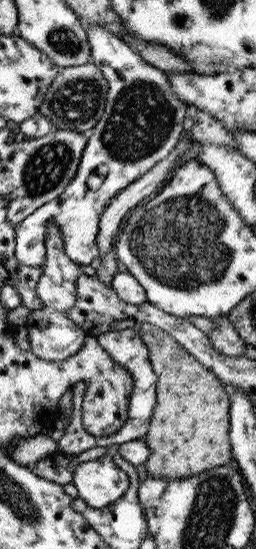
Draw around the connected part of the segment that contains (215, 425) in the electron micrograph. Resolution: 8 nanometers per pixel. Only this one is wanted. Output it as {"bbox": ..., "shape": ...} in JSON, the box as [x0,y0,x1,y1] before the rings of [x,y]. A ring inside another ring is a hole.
{"bbox":[136,322,232,480],"shape":[[[143,322],[136,326],[139,337],[148,349],[149,361],[156,375],[156,403],[149,419],[143,442],[149,449],[143,475],[161,476],[167,480],[198,474],[212,467],[227,465],[232,459],[228,438],[229,394],[223,383],[201,365],[188,351],[185,351],[167,332],[153,324]]]}

